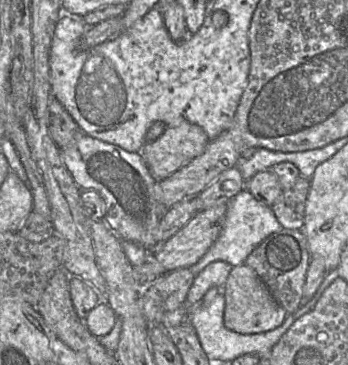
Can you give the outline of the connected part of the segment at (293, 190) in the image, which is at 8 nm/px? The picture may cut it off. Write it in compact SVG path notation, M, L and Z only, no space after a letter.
M299 176L293 186L283 190L272 205L273 213L284 229L302 230L310 180Z

